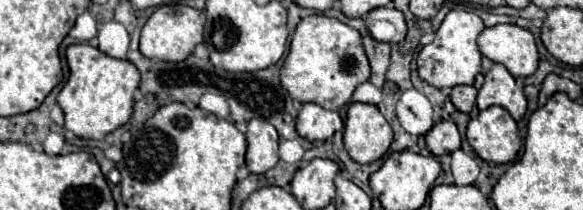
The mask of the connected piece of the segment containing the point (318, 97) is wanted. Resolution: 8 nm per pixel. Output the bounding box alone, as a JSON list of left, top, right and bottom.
[280,16,370,110]

